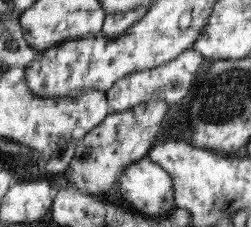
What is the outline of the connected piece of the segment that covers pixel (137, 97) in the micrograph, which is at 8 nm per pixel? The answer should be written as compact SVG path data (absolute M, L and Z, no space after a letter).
M192 48L184 51L178 58L169 61L164 66L120 79L105 94L108 106L111 107L112 112L124 112L142 104L147 104L152 97L162 97L170 105L179 103L190 92L198 69L202 67L202 64L204 64L204 55L200 55L198 51L194 51Z

